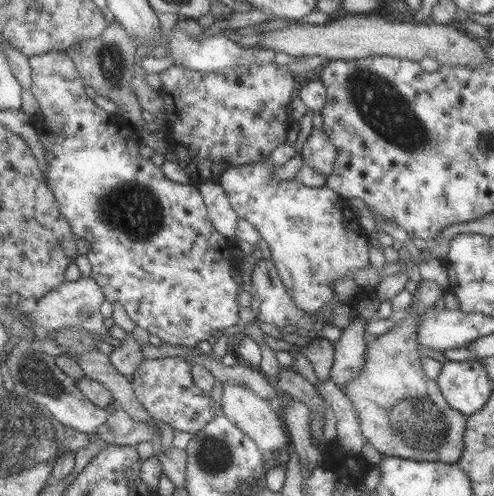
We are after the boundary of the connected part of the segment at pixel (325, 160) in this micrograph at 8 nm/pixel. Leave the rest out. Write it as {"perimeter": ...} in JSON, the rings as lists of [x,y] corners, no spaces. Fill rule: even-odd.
{"perimeter":[[[317,127],[308,136],[301,152],[301,156],[306,165],[316,169],[318,172],[328,176],[336,164],[336,147],[324,130]]]}

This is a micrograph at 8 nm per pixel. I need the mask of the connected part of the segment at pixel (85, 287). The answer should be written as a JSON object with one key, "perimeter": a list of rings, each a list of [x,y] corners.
{"perimeter":[[[91,276],[80,277],[76,281],[66,281],[44,298],[38,300],[37,307],[29,314],[36,326],[47,330],[60,330],[69,326],[79,326],[88,332],[108,338],[109,330],[104,325],[104,317],[100,313],[100,304],[105,302],[101,286]]]}

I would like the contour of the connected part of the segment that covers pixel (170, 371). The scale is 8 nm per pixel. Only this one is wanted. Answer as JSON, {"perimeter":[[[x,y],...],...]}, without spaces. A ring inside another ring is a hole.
{"perimeter":[[[181,356],[145,359],[130,378],[136,398],[154,419],[193,436],[220,413],[214,413],[210,394],[204,394],[193,381],[192,368]]]}

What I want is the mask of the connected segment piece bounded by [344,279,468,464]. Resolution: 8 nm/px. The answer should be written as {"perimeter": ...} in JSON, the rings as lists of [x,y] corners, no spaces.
{"perimeter":[[[422,279],[413,294],[411,309],[404,317],[397,319],[396,325],[386,333],[367,343],[366,363],[358,376],[351,378],[344,388],[344,393],[352,401],[360,418],[359,425],[365,441],[368,441],[383,456],[397,456],[412,460],[428,460],[446,464],[456,464],[462,456],[465,447],[465,432],[467,431],[467,415],[452,408],[441,393],[436,380],[428,378],[422,369],[422,354],[417,351],[418,321],[421,314],[434,306],[441,296],[447,293],[435,281]]]}

